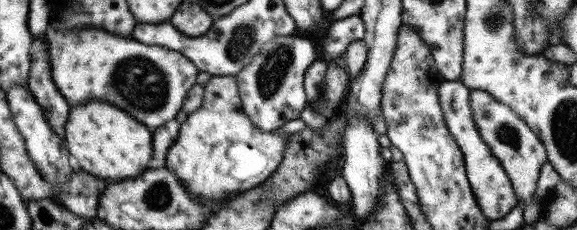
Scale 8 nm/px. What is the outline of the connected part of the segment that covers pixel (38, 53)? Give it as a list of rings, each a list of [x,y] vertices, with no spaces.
[[[33,38],[28,74],[26,86],[28,92],[42,109],[48,126],[65,144],[64,125],[67,121],[69,106],[52,82],[50,62],[48,62],[45,41],[42,38]]]

